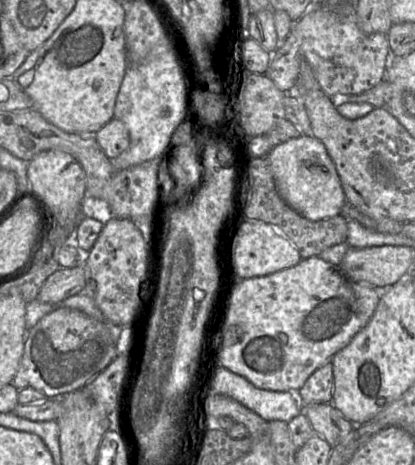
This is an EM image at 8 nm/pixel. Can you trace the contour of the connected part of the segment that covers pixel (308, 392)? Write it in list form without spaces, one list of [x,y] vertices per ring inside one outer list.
[[[331,361],[317,369],[299,389],[305,405],[316,403],[332,403],[334,375]]]

